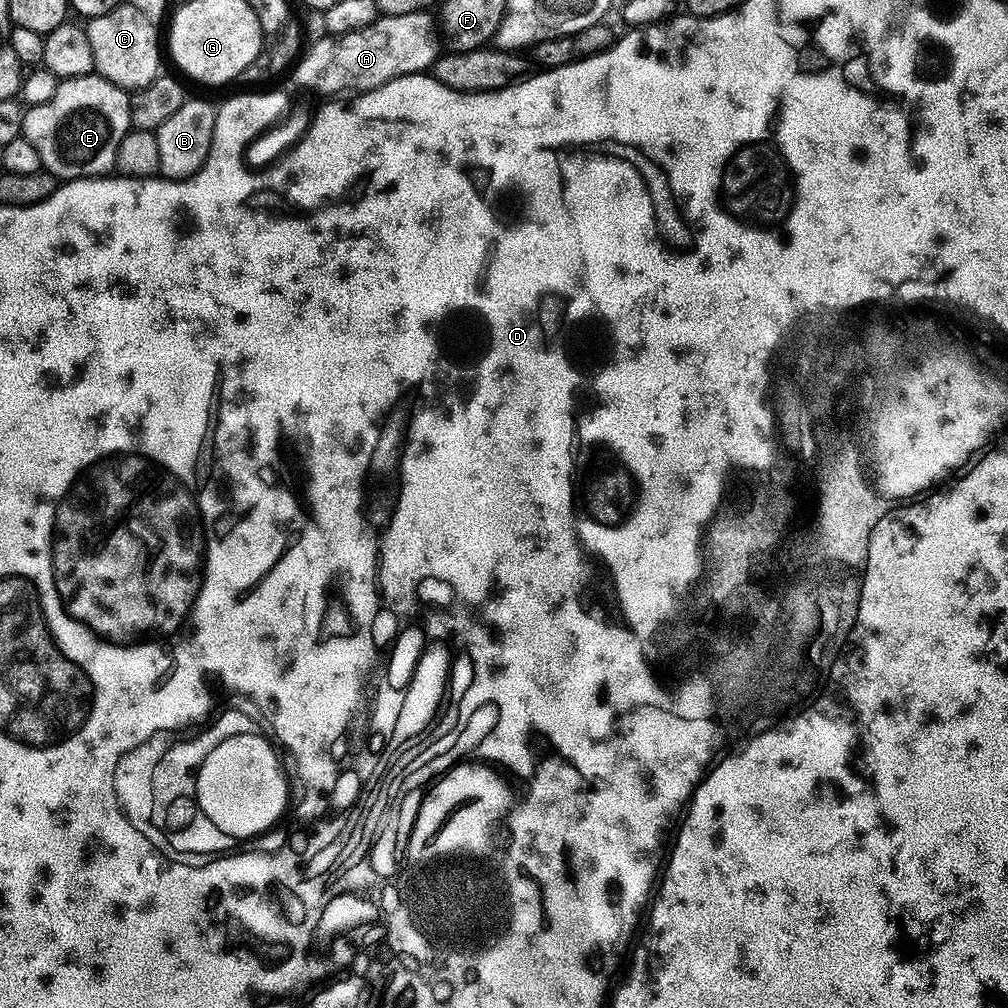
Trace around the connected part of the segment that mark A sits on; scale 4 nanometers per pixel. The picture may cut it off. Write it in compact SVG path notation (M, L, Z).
M431 11L411 12L410 14L394 14L393 16L379 15L376 21L370 26L366 26L362 30L354 30L350 34L342 34L334 36L331 34L321 35L321 40L316 40L312 45L303 49L302 55L297 59L296 63L290 69L290 77L292 76L292 84L296 88L305 88L308 92L321 92L324 98L336 98L341 94L359 94L361 92L369 92L378 86L382 86L386 82L390 82L394 78L402 78L406 74L414 74L415 72L428 72L435 65L438 59L438 51L436 52L436 40L438 44L438 36L434 31L434 16Z

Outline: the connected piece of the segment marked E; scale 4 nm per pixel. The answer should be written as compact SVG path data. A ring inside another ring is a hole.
M98 74L61 80L50 102L31 105L24 112L24 120L20 124L26 142L38 150L43 171L54 173L64 182L109 175L116 166L118 146L131 128L132 106L129 93Z

